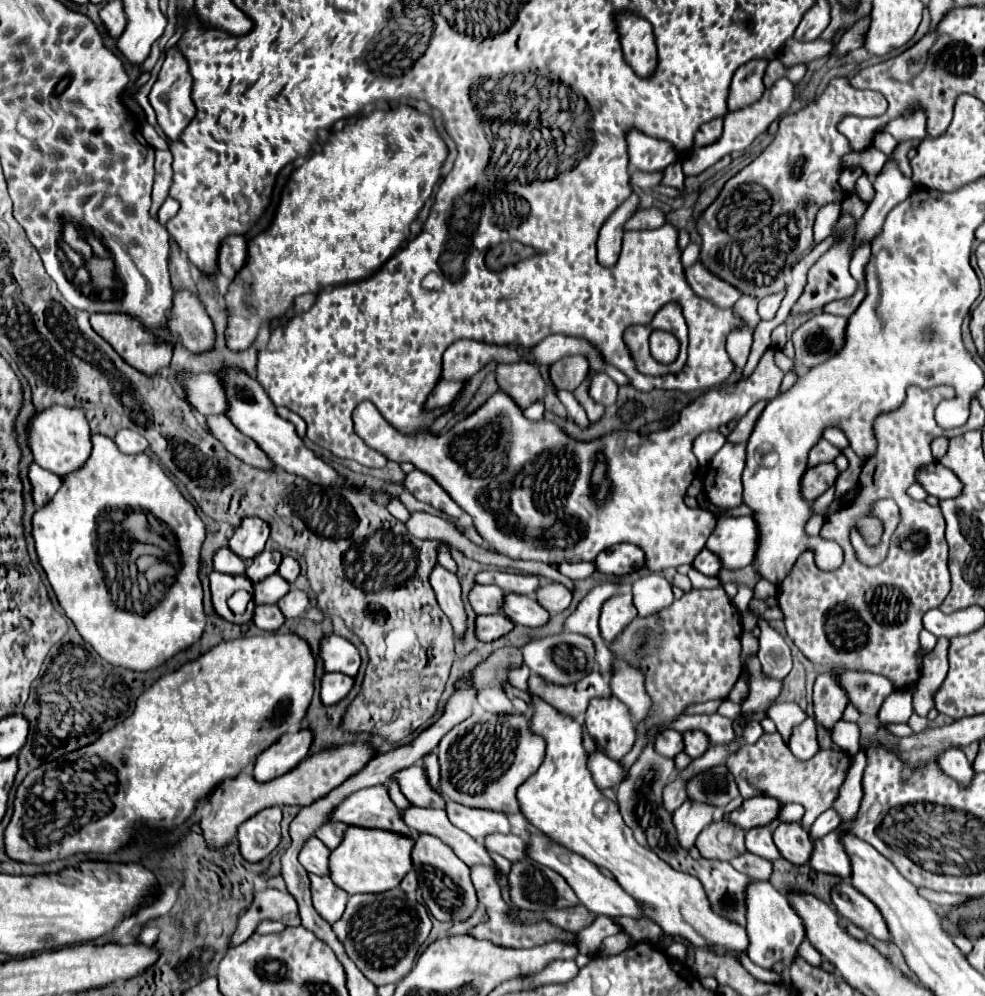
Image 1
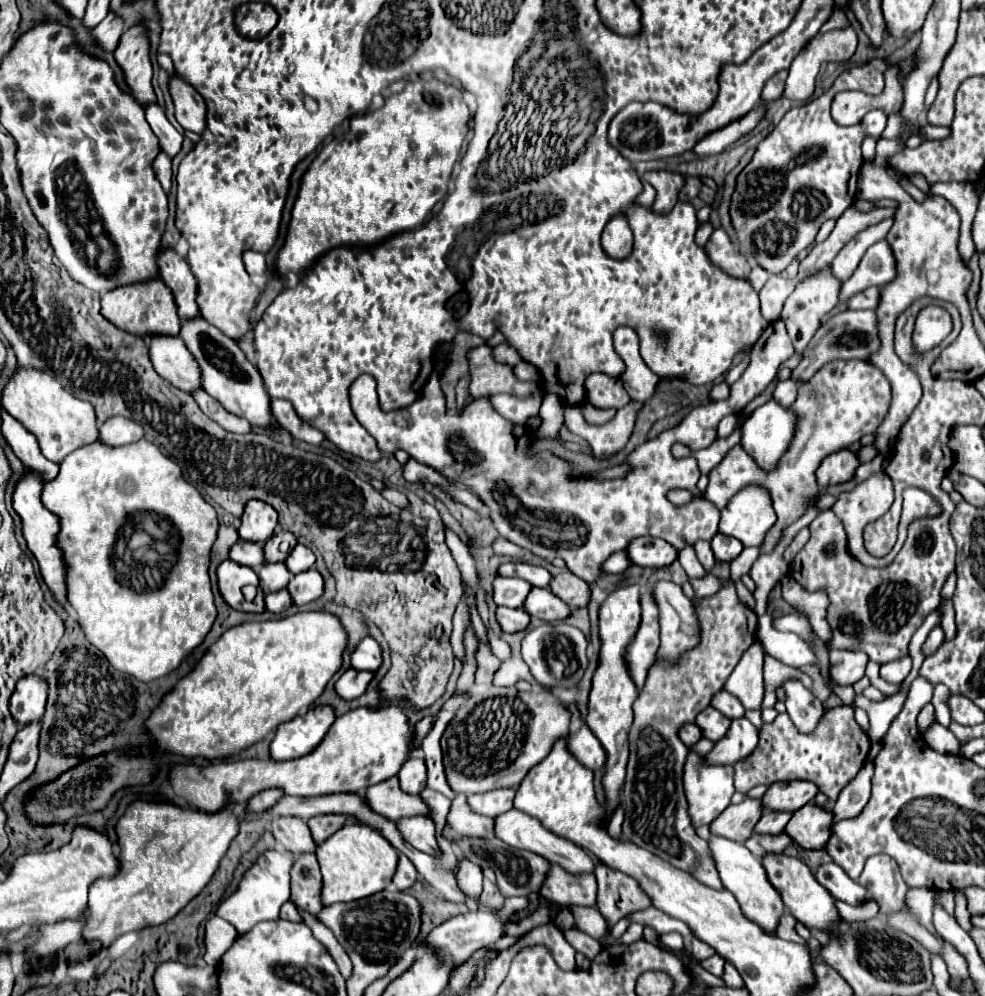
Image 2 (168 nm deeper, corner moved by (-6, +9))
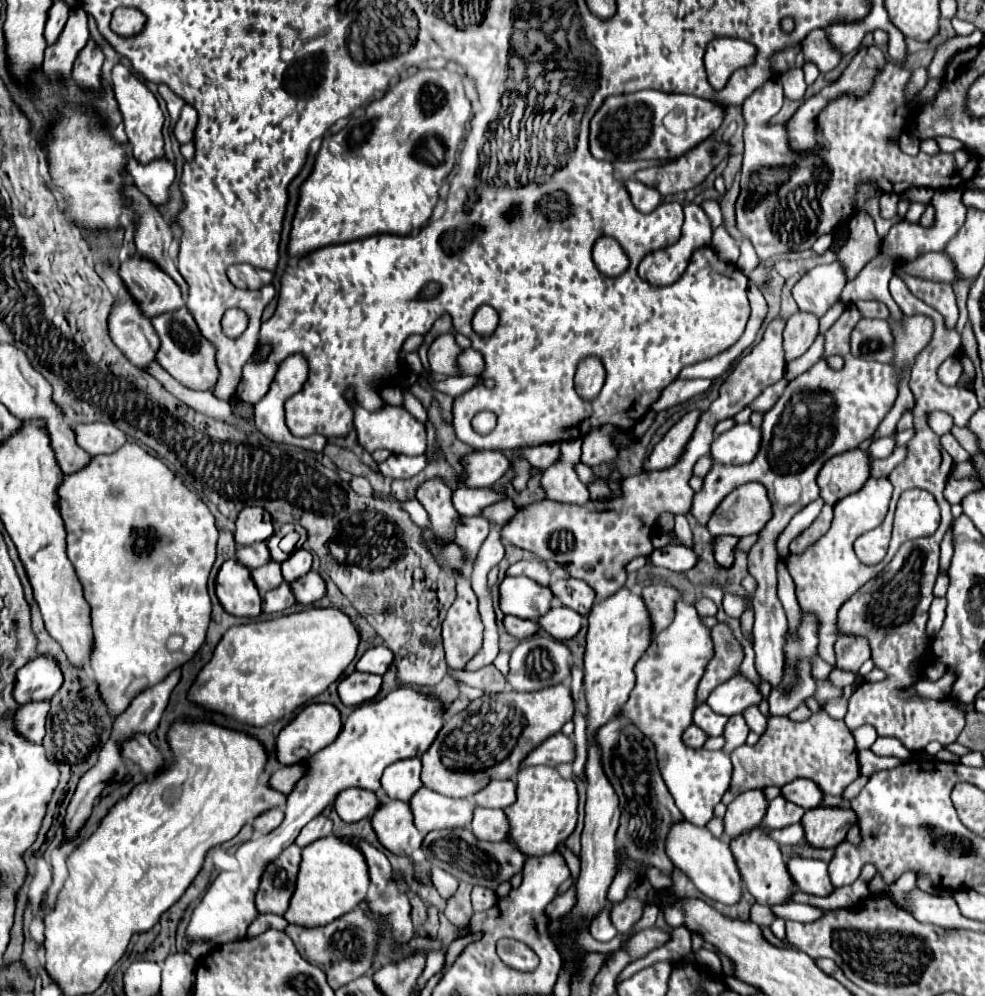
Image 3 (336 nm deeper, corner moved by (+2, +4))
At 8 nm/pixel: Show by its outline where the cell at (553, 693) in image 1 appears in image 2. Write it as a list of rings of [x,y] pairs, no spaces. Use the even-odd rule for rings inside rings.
[[[510,657],[510,659],[506,659],[506,661],[500,663],[498,671],[494,673],[492,685],[510,687],[510,685],[514,685],[518,679],[526,679],[526,681],[530,681],[532,685],[538,685],[538,683],[534,681],[534,677],[530,675],[526,663],[524,663],[520,657]]]

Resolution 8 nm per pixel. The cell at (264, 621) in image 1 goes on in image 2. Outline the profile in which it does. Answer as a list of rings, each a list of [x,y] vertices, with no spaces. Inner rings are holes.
[[[280,589],[276,593],[266,595],[266,609],[270,613],[284,613],[292,607],[292,597],[288,593],[288,589]]]

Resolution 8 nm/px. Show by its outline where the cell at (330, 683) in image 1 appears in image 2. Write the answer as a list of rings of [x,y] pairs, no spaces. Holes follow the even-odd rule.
[[[348,669],[338,681],[336,681],[336,691],[342,699],[356,699],[360,697],[366,687],[370,685],[370,681],[374,679],[372,671],[356,671],[356,669]]]

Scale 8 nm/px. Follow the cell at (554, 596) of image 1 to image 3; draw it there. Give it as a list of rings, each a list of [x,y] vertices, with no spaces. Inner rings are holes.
[[[564,578],[564,580],[556,580],[550,584],[550,590],[554,594],[554,600],[574,612],[578,612],[580,616],[588,616],[596,594],[594,590],[576,578]]]

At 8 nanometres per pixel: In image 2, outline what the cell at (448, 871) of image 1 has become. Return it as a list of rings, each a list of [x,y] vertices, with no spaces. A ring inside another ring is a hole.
[[[426,815],[402,817],[396,821],[396,829],[402,833],[404,841],[408,841],[414,849],[438,855],[436,837],[434,837],[434,823]]]

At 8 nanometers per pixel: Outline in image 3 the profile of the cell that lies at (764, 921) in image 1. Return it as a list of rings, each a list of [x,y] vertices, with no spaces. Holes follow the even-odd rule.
[[[690,822],[674,824],[670,830],[670,838],[666,840],[670,860],[676,868],[686,872],[686,876],[694,882],[694,886],[708,898],[722,902],[722,904],[738,904],[742,900],[742,876],[730,852],[730,844],[722,838],[712,836],[706,828],[692,826]]]

